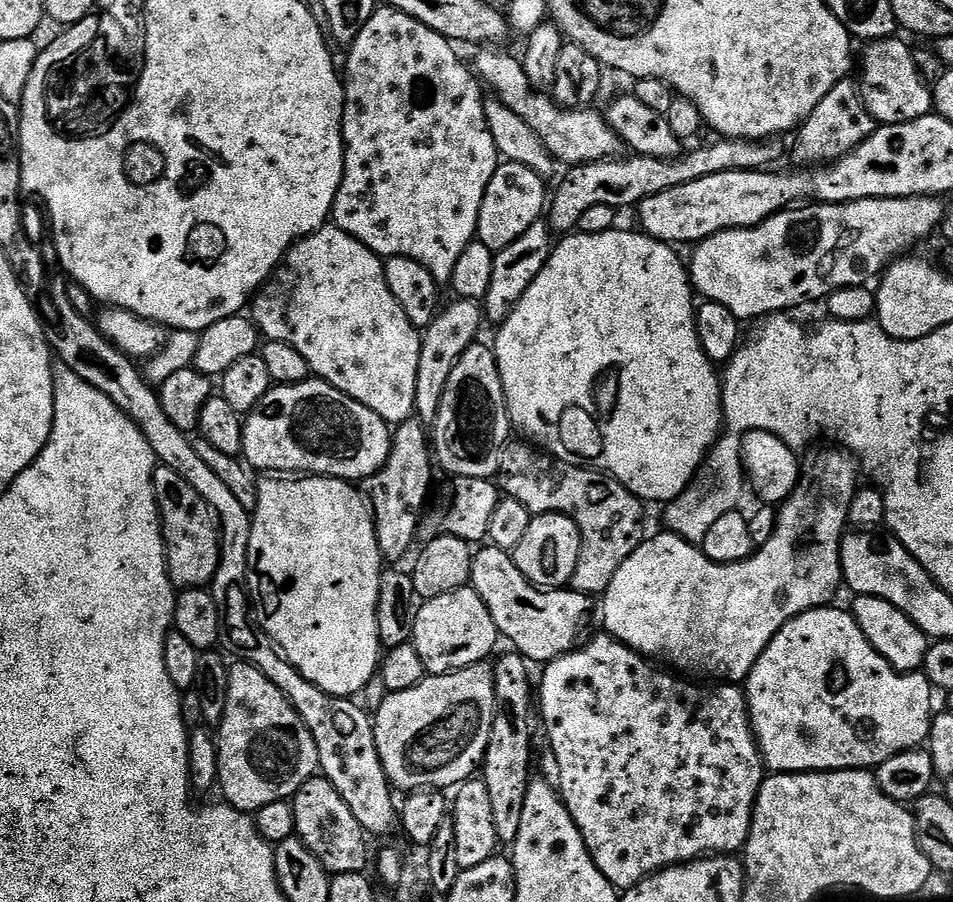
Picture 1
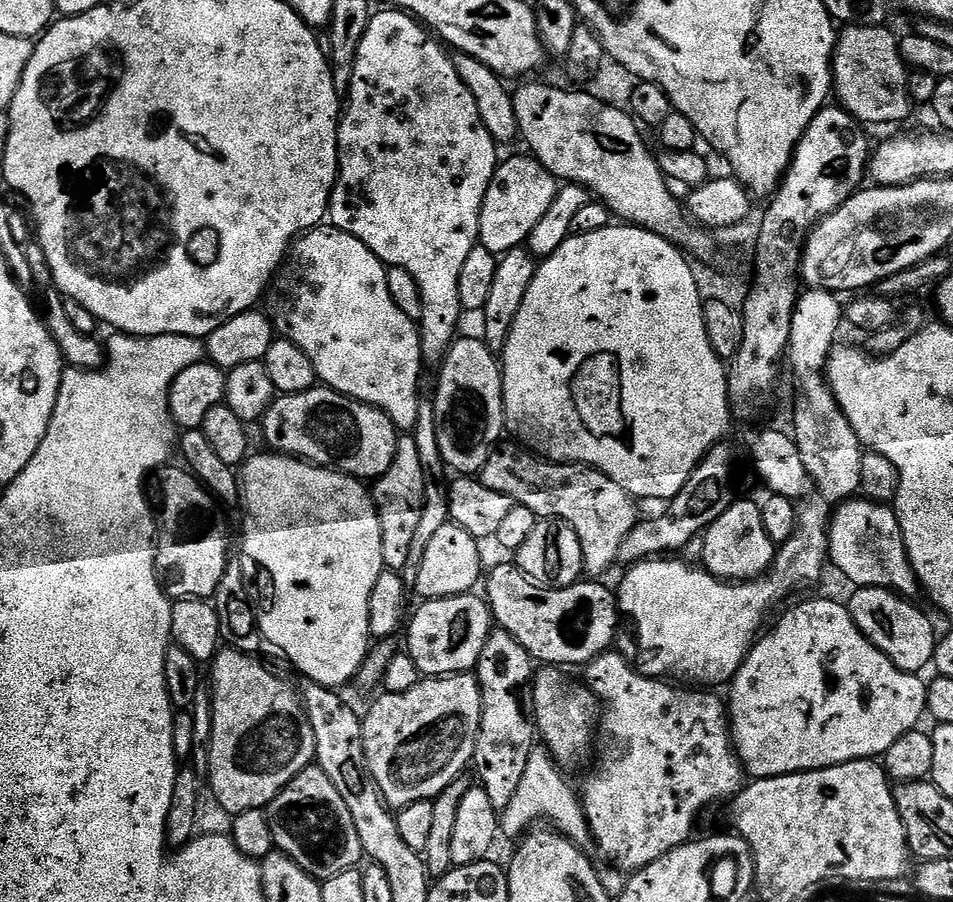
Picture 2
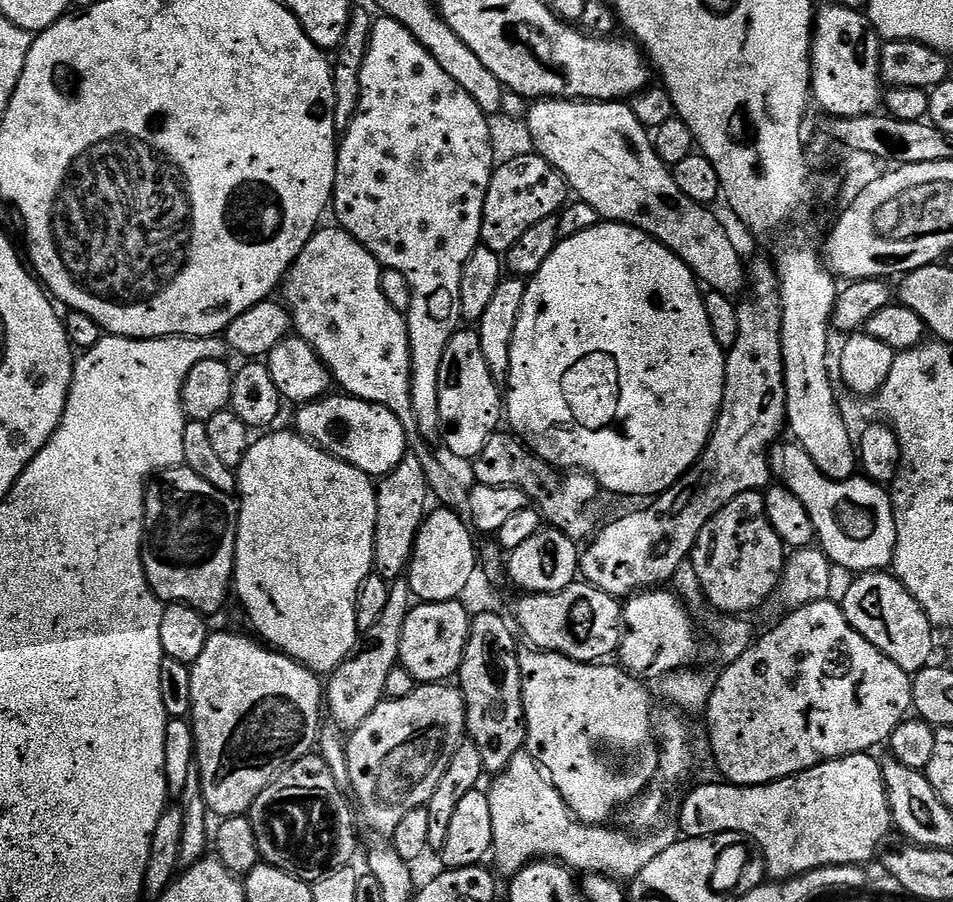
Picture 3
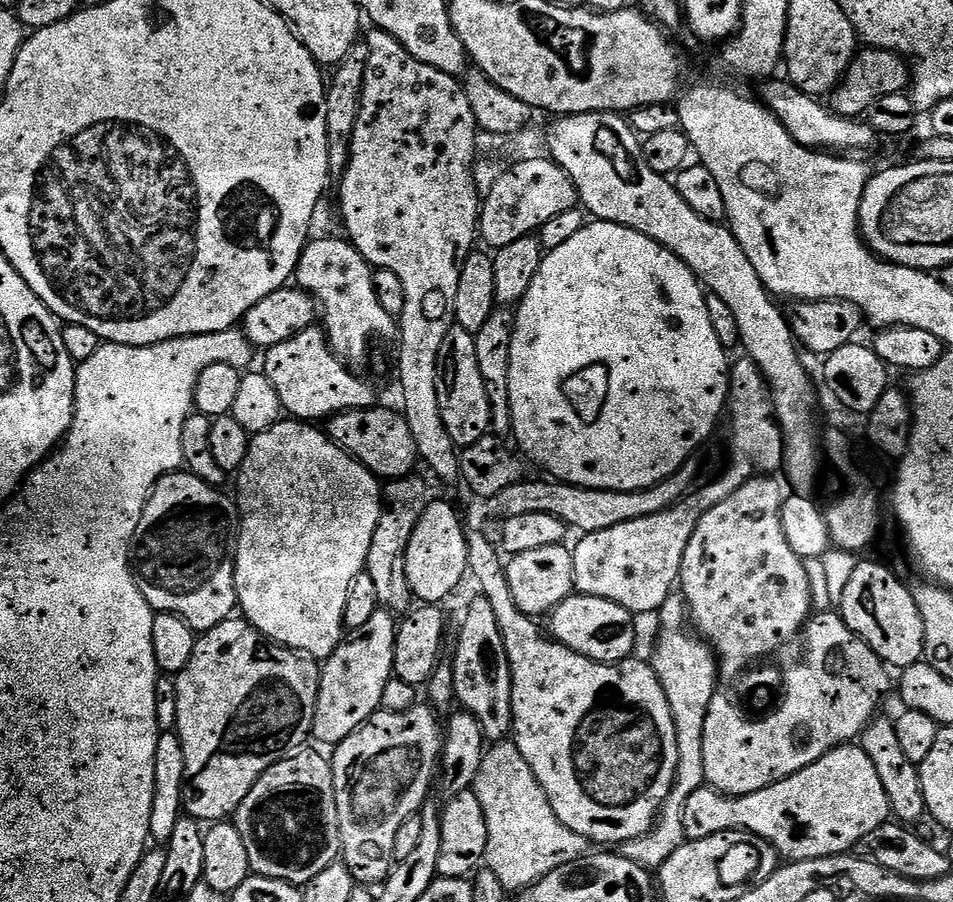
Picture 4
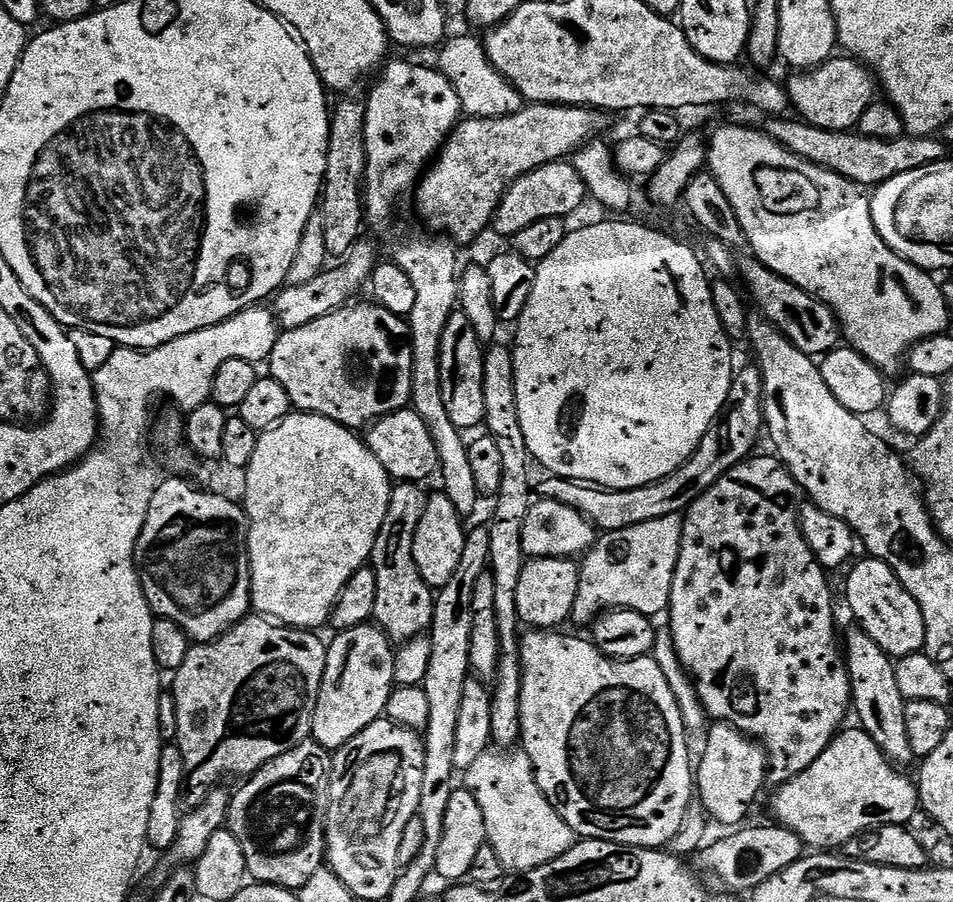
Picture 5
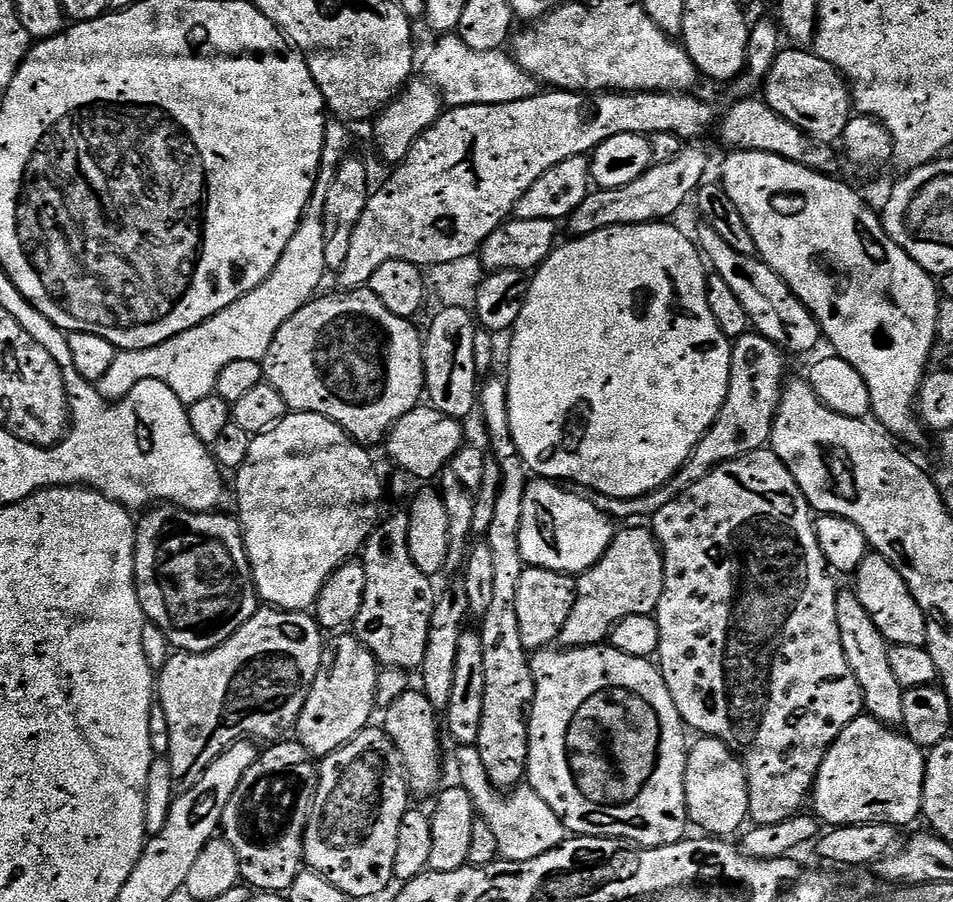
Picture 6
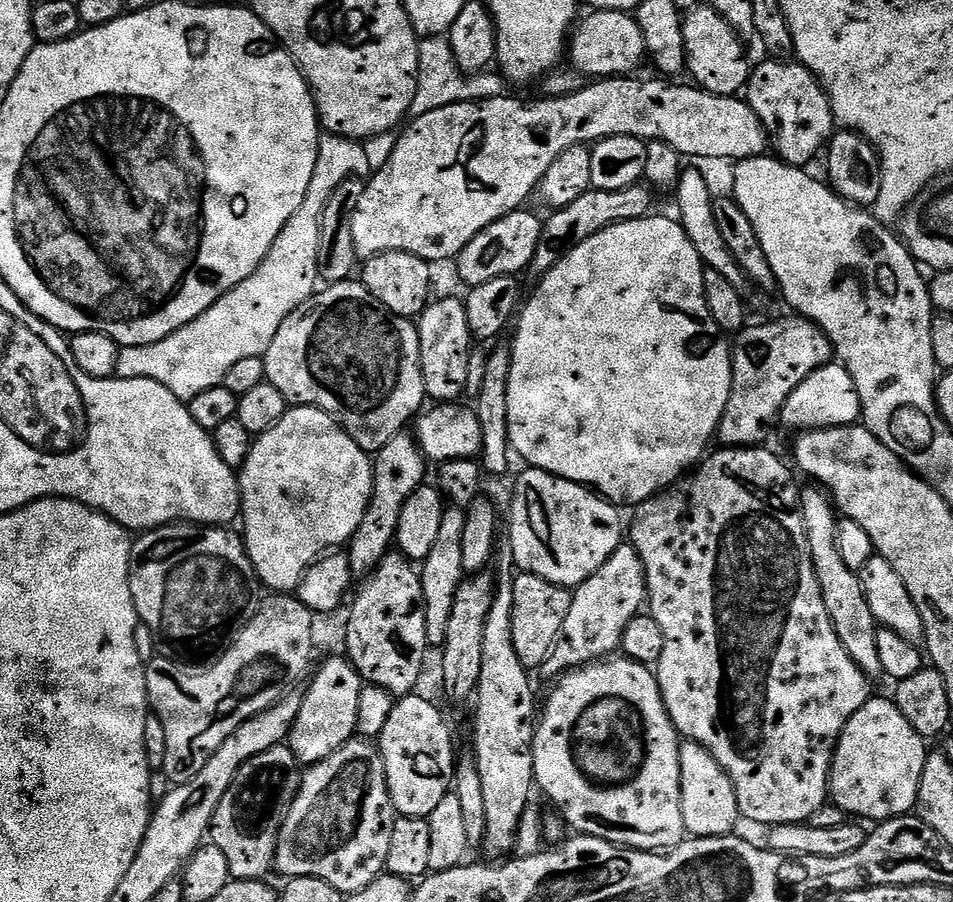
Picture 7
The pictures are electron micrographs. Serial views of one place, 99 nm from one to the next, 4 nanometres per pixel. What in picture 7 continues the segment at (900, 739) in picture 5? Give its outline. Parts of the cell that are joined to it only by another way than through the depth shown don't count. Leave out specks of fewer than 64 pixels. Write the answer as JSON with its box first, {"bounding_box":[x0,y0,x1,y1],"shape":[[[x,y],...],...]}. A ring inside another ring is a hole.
{"bounding_box":[800,487,884,678],"shape":[[[823,487],[804,488],[800,494],[800,513],[806,526],[808,545],[812,551],[812,560],[816,563],[816,573],[822,586],[822,598],[826,602],[826,610],[830,614],[830,622],[850,658],[854,658],[856,665],[870,678],[884,676],[881,656],[878,655],[878,627],[874,614],[870,610],[870,602],[866,602],[866,594],[860,585],[860,577],[857,573],[842,562],[842,554],[838,554],[838,542],[836,541],[836,525],[838,512],[830,499],[829,493]]]}

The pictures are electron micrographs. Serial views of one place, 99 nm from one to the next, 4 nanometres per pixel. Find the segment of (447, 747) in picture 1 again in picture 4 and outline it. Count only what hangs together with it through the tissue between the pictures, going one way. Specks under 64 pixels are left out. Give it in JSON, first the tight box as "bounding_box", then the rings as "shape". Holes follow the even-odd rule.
{"bounding_box":[331,702,446,886],"shape":[[[418,702],[415,706],[407,708],[404,712],[385,712],[378,710],[368,719],[367,724],[360,727],[354,734],[350,734],[340,744],[335,745],[333,752],[336,753],[331,753],[332,773],[336,779],[340,833],[342,834],[342,860],[343,863],[348,865],[348,869],[352,871],[352,877],[356,879],[357,885],[380,886],[392,875],[396,854],[394,850],[394,838],[398,838],[398,829],[402,827],[402,822],[406,822],[406,818],[417,815],[420,809],[423,808],[425,800],[429,799],[431,792],[428,791],[432,788],[432,779],[435,778],[436,772],[438,776],[438,765],[442,760],[442,745],[446,740],[445,733],[442,731],[442,720],[440,724],[440,720],[436,715],[438,715],[437,709],[424,702]]]}

